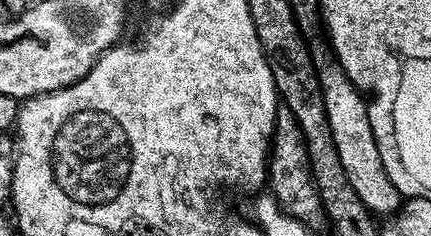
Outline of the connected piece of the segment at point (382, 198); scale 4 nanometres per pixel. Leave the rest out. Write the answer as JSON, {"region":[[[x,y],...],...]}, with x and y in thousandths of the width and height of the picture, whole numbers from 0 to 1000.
{"region":[[[738,237],[735,331],[745,356],[749,453],[759,470],[759,538],[768,538],[768,589],[777,589],[777,640],[787,640],[787,691],[796,691],[796,725],[805,725],[805,775],[842,843],[842,860],[868,911],[910,911],[930,881],[935,826],[907,775],[898,725],[889,708],[889,674],[879,657],[879,623],[870,606],[870,572],[856,521],[856,453],[849,415],[821,373],[819,356],[789,275],[770,237]]]}

